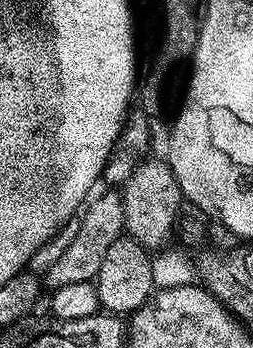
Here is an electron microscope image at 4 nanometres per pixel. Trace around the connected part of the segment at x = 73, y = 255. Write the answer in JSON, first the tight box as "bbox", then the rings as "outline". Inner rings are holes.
{"bbox":[42,190,124,290],"outline":[[[116,190],[104,191],[108,192],[102,193],[96,201],[93,199],[83,209],[78,220],[78,234],[74,234],[74,242],[70,242],[70,246],[66,246],[58,262],[54,262],[54,266],[50,266],[48,271],[43,273],[42,284],[45,289],[55,290],[62,286],[70,286],[74,282],[95,281],[102,266],[102,258],[110,248],[110,242],[117,240],[124,232],[124,201],[121,193]]]}

